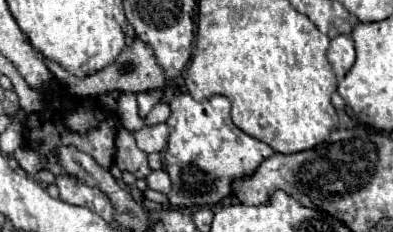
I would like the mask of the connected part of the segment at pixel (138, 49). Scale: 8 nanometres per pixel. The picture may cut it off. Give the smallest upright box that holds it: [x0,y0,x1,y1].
[39,38,167,98]

